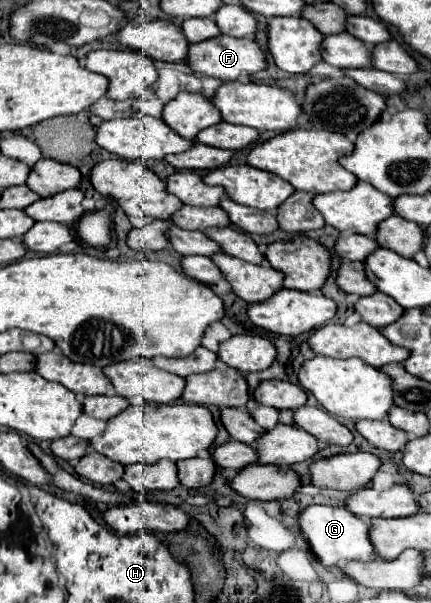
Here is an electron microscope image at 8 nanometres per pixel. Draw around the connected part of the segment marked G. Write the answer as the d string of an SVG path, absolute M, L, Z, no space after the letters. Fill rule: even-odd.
M307 506L299 514L299 530L301 536L311 546L311 552L319 558L323 566L341 566L341 562L349 560L373 560L373 546L369 544L367 524L349 514L347 508L333 508L333 506Z

